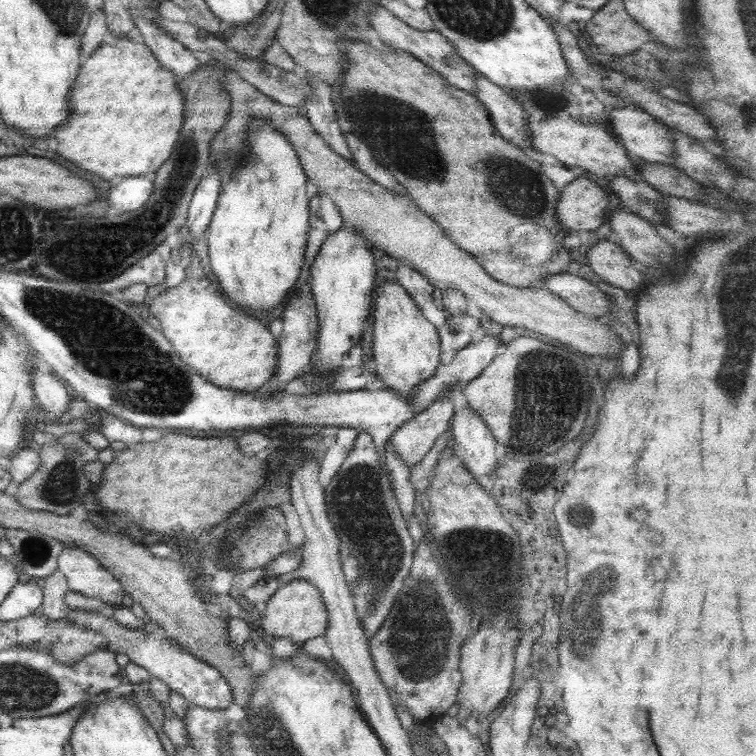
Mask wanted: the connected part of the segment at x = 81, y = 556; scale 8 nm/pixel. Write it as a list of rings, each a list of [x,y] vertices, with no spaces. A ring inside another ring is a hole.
[[[65,546],[57,561],[57,572],[67,579],[68,590],[100,599],[113,607],[126,594],[121,583],[88,552]]]

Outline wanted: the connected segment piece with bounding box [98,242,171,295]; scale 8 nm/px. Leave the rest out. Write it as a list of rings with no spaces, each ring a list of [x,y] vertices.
[[[163,242],[160,246],[156,246],[150,254],[140,258],[136,264],[132,264],[130,268],[124,270],[112,280],[98,284],[100,290],[109,295],[118,295],[124,288],[128,288],[134,283],[142,283],[148,286],[162,284],[165,278],[164,268],[171,260],[170,250],[168,243]]]

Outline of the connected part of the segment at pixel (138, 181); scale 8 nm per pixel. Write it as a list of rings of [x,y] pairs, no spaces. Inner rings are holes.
[[[152,171],[139,177],[128,177],[118,186],[109,190],[109,208],[120,212],[132,212],[143,207],[152,197],[154,173]]]

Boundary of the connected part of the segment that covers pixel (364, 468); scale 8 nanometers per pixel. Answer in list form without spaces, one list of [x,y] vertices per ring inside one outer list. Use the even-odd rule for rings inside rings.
[[[361,431],[340,470],[324,488],[328,517],[339,534],[341,544],[349,548],[361,569],[357,585],[350,589],[352,589],[352,597],[355,600],[356,615],[369,639],[380,630],[385,619],[390,615],[404,578],[407,578],[410,573],[415,550],[414,540],[407,530],[406,519],[400,511],[390,480],[391,477],[380,465],[380,457],[378,457],[374,439],[366,431]]]

